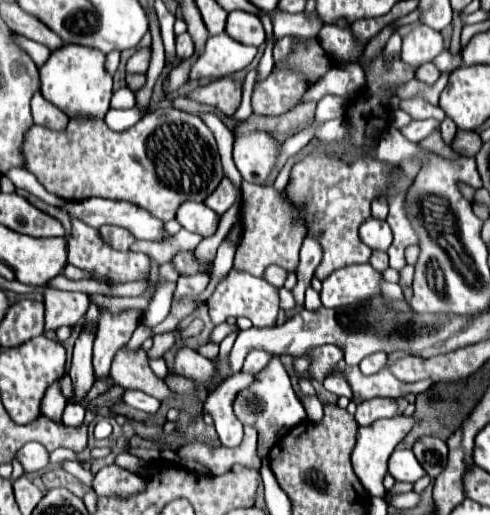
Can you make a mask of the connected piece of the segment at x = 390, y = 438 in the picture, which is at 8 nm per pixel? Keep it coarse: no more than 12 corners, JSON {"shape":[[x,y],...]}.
{"shape":[[396,415],[360,427],[352,467],[372,497],[394,447],[410,433],[414,417]]}

